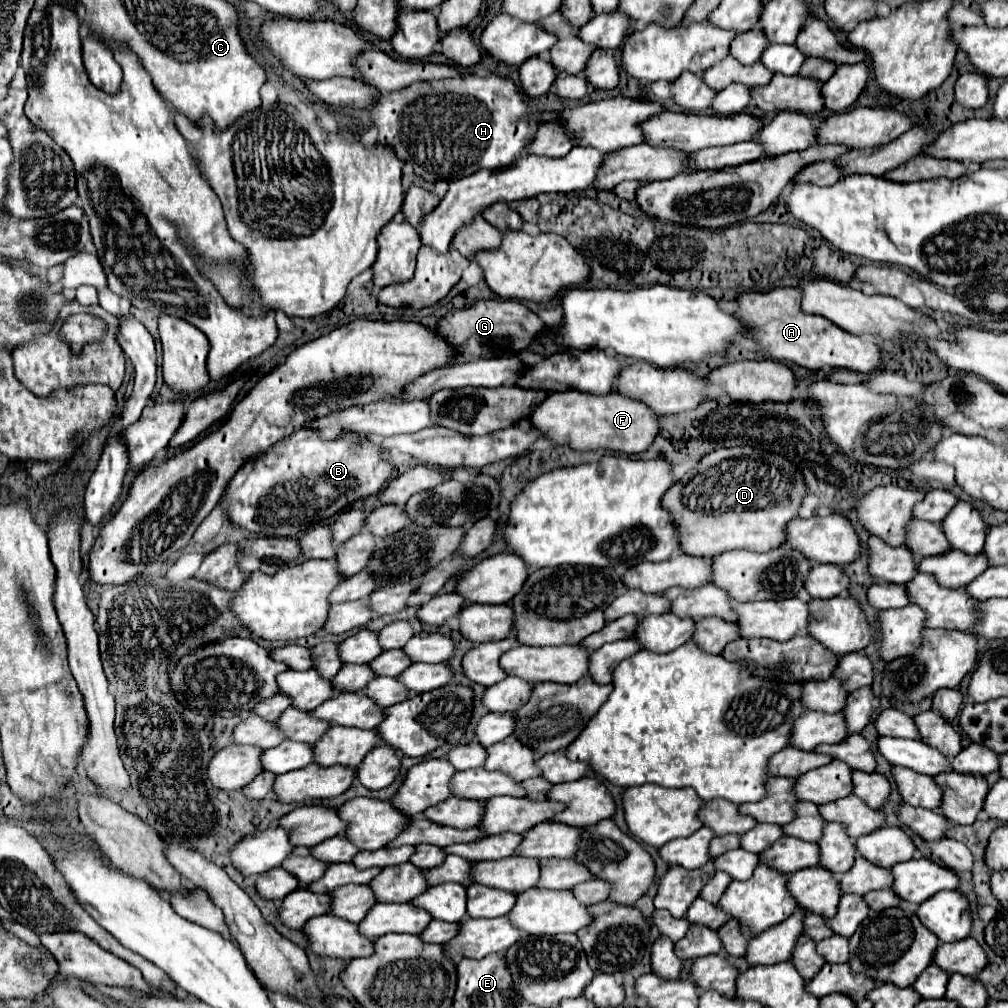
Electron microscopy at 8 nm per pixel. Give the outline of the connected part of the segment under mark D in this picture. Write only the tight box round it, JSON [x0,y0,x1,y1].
[663,446,809,558]

